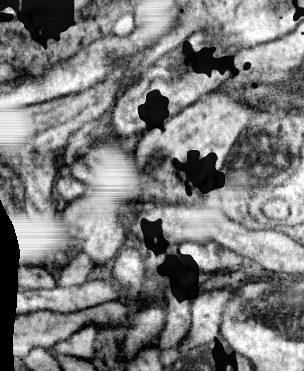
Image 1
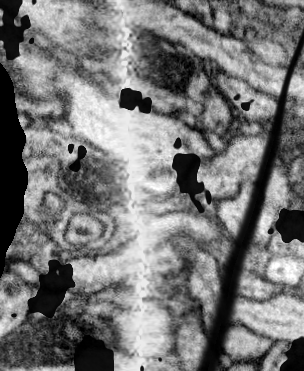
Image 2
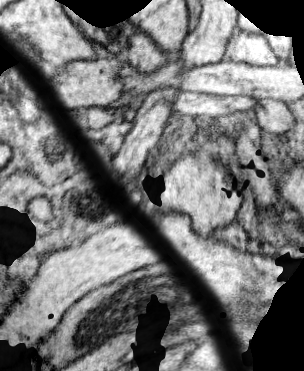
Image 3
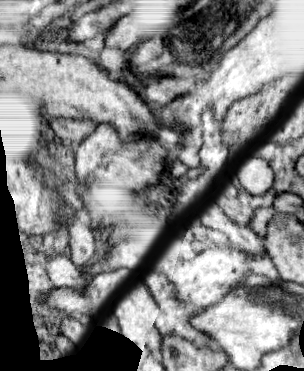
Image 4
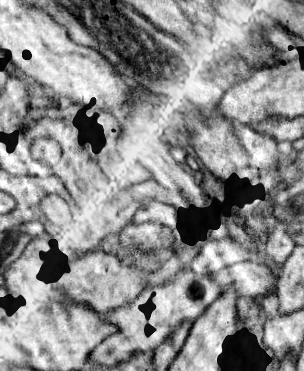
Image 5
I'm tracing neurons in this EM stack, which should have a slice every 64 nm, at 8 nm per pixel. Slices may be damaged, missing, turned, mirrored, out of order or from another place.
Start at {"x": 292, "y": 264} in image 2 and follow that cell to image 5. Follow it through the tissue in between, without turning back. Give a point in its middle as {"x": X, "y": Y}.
{"x": 293, "y": 284}

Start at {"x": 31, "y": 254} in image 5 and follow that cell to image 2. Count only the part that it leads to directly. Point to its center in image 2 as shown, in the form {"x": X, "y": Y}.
{"x": 12, "y": 301}

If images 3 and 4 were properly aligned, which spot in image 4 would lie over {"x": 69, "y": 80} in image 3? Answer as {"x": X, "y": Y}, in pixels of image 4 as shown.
{"x": 207, "y": 281}

